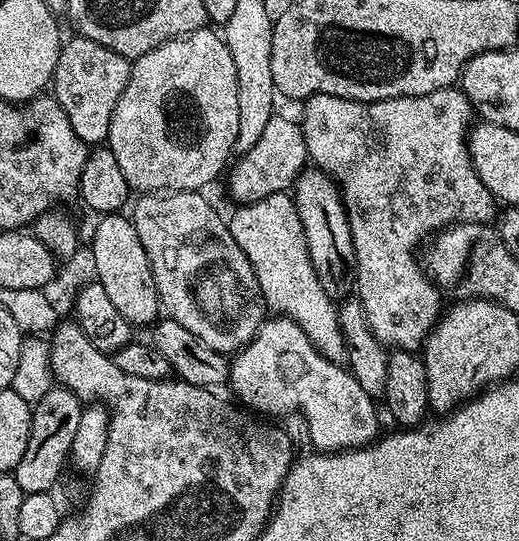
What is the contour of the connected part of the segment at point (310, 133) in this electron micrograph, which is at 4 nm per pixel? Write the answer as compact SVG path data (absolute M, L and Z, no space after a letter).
M458 88L379 102L357 102L340 96L314 94L305 99L303 106L306 107L302 110L300 125L307 159L340 183L342 202L346 205L348 224L354 237L352 278L356 286L358 282L356 298L364 308L368 328L372 328L376 340L387 348L417 351L444 310L443 291L434 285L419 255L418 258L414 255L418 245L420 250L427 239L451 224L489 223L496 207L496 199L484 186L484 180L480 180L470 159L468 127L470 117L475 117L475 107Z

